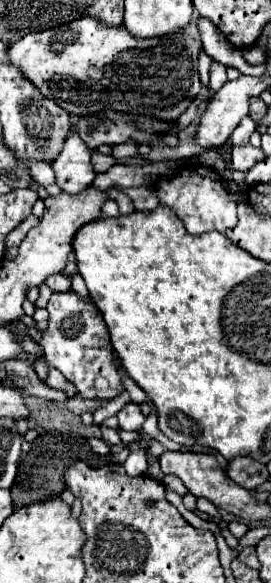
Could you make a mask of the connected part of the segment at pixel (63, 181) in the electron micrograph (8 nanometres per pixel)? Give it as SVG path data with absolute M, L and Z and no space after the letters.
M79 135L67 137L63 151L53 161L53 171L55 171L55 183L65 193L77 195L83 189L91 187L95 179L93 165L91 165L91 151L83 147Z

